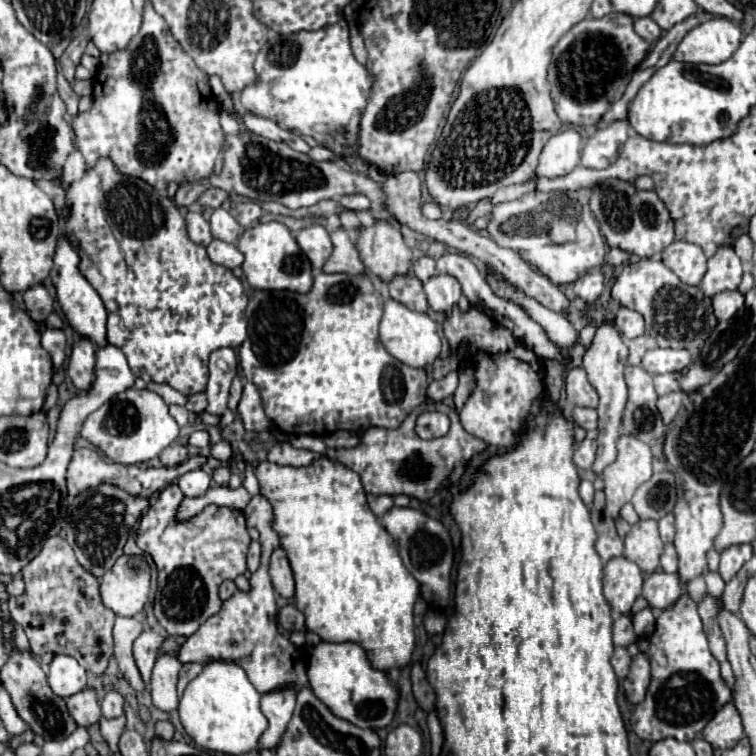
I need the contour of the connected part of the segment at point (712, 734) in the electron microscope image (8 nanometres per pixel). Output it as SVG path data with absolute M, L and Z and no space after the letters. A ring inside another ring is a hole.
M732 702L724 704L702 730L702 738L714 748L732 748L742 736L742 720Z

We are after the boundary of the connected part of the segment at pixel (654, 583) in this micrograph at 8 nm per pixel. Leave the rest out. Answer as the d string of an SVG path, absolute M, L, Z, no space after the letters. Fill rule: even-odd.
M654 572L644 580L642 596L650 602L652 608L666 610L668 606L676 604L678 598L682 598L686 592L688 592L688 586L680 580L678 574Z

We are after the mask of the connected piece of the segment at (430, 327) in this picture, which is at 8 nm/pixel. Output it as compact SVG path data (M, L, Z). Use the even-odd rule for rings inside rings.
M396 300L386 302L384 316L380 322L380 342L394 358L398 358L400 362L412 368L424 368L432 364L440 354L440 336L438 336L436 322L426 312L410 310Z

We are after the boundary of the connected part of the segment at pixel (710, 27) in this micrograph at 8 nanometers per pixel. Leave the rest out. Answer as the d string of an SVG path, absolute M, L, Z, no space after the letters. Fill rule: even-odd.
M714 18L684 36L674 52L674 60L688 64L720 64L736 52L740 42L740 26L728 18Z

